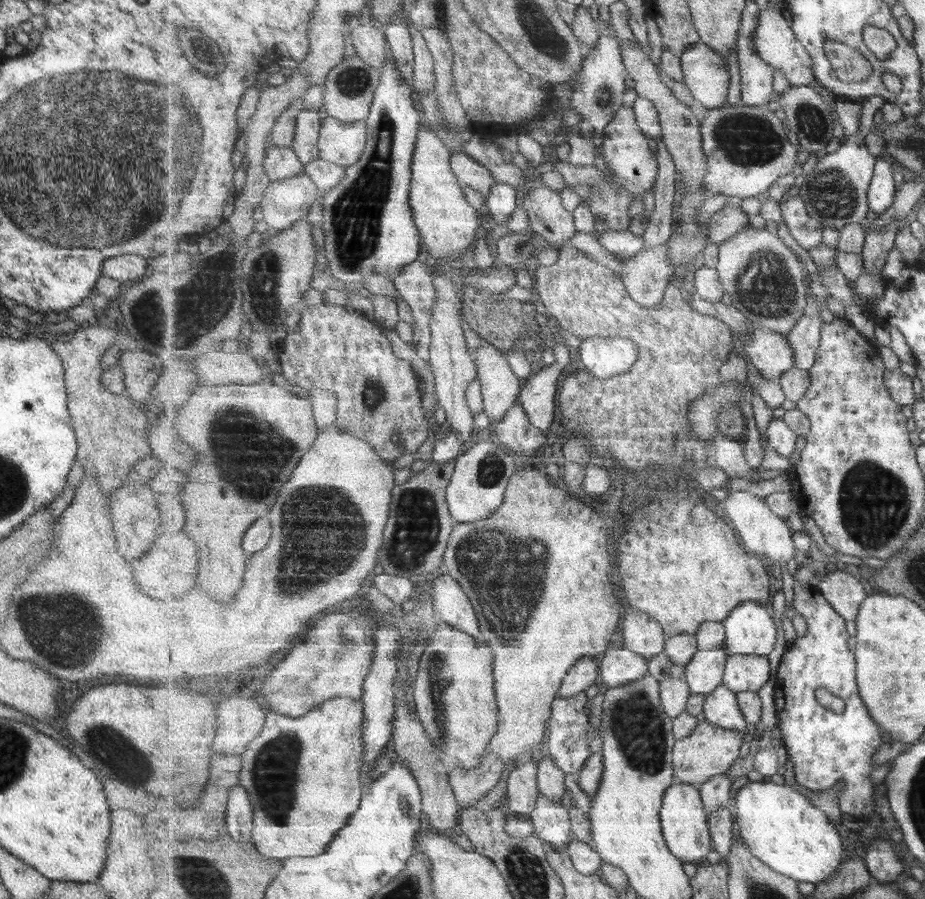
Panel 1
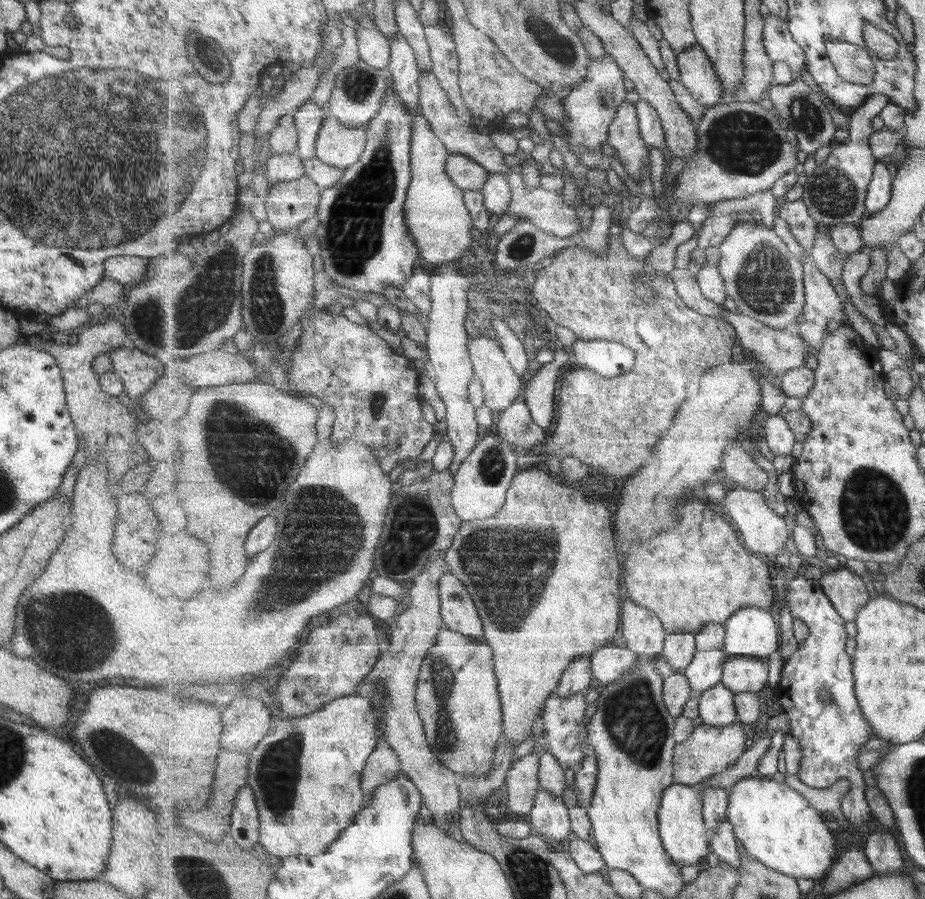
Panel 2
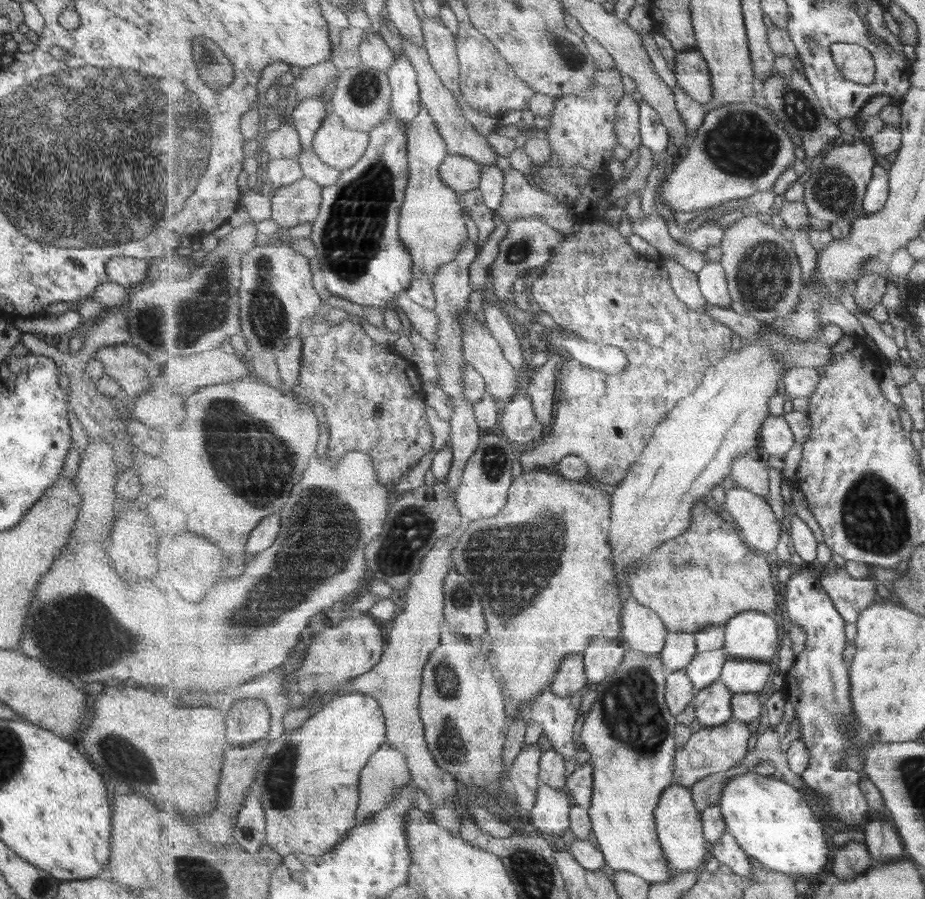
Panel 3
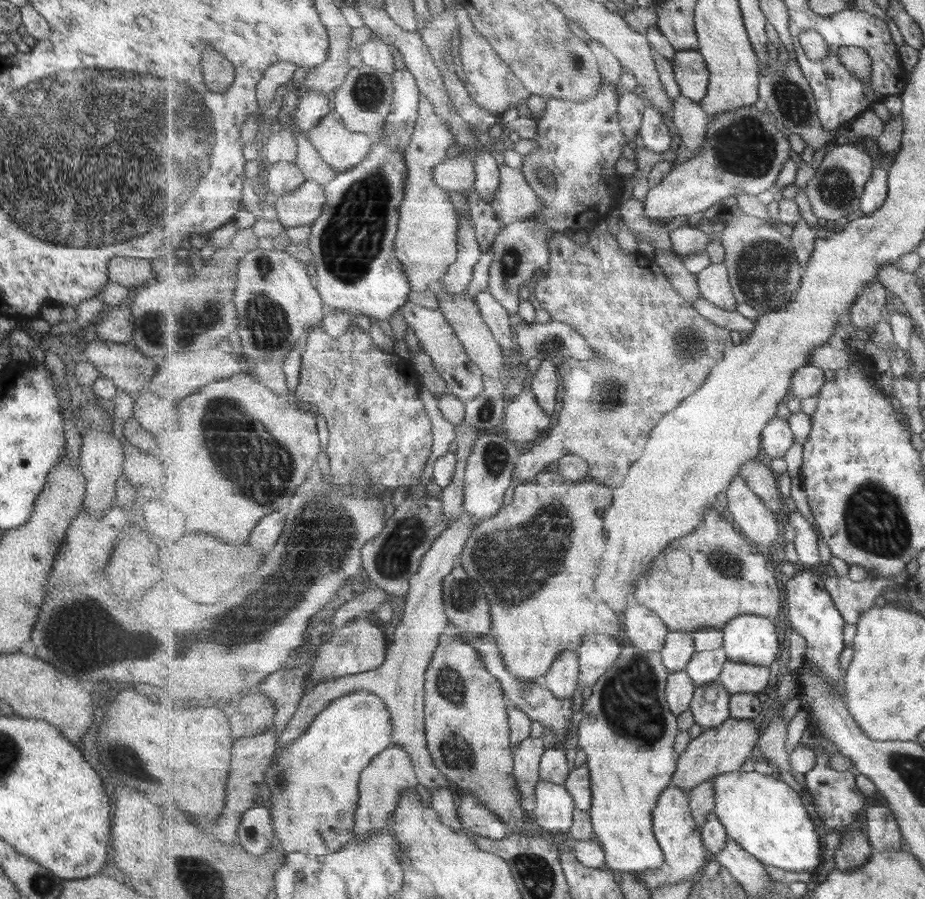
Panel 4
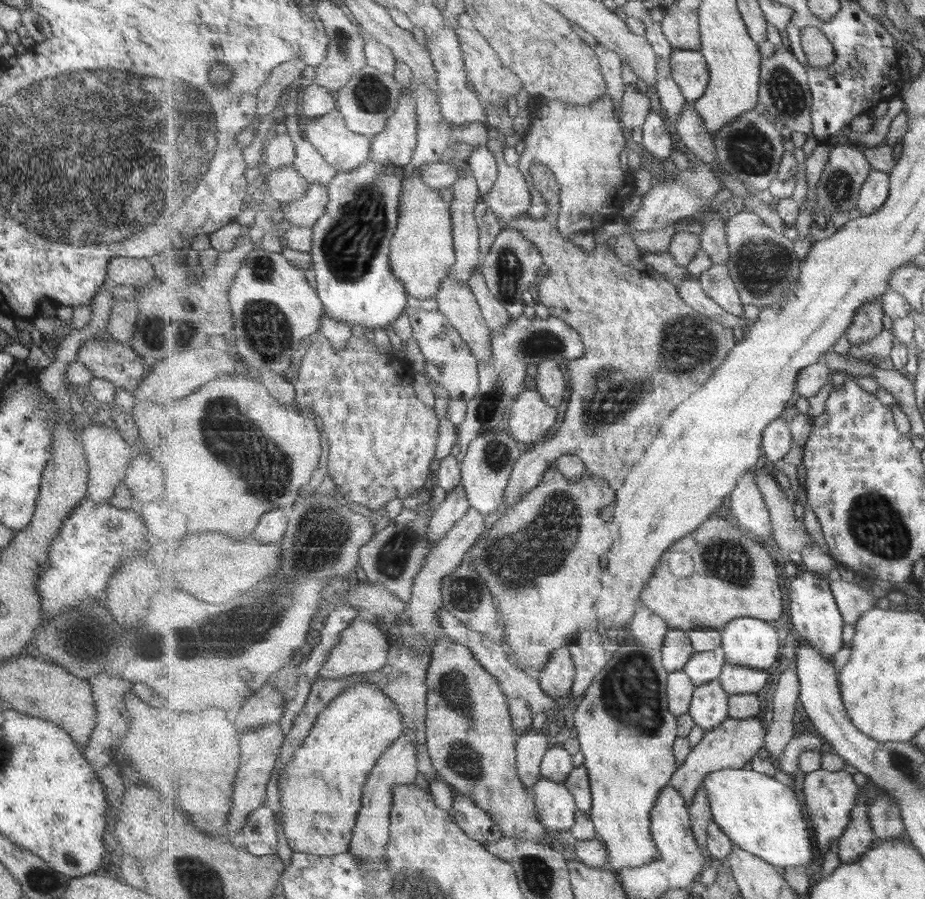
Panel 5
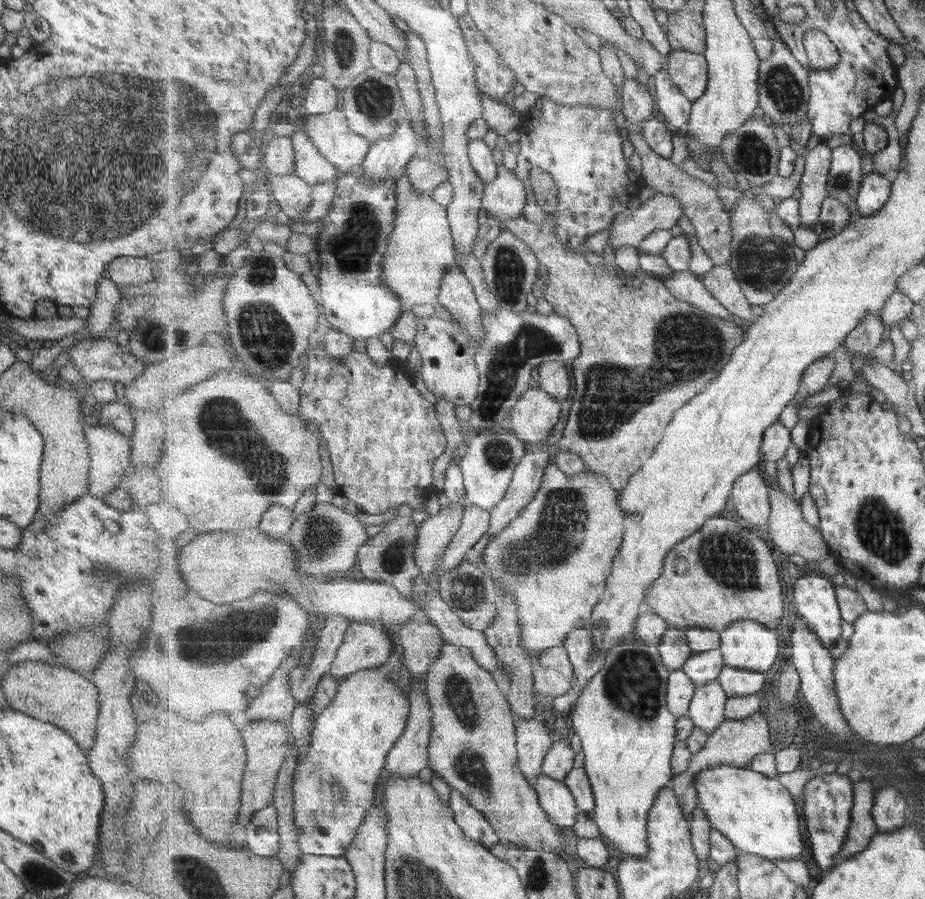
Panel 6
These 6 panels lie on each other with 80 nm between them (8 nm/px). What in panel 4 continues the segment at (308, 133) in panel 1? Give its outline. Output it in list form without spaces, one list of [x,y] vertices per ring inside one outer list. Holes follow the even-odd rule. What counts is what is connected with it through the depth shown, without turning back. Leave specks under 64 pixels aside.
[[[305,90],[293,112],[299,130],[307,133],[331,112],[327,96],[319,91]]]

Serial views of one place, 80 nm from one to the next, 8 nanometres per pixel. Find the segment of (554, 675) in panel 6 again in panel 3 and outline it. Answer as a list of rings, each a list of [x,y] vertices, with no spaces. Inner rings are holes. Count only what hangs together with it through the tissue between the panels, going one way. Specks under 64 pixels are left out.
[[[584,654],[569,655],[559,674],[555,676],[555,682],[551,684],[550,690],[561,698],[567,698],[575,693],[583,693],[589,682],[587,671],[585,671]]]

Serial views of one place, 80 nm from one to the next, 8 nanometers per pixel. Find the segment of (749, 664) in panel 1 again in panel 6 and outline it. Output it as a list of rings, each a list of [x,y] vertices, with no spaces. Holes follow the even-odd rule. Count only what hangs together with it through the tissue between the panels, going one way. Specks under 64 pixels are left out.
[[[725,666],[718,682],[728,697],[749,696],[764,693],[765,673],[752,672],[743,668]]]

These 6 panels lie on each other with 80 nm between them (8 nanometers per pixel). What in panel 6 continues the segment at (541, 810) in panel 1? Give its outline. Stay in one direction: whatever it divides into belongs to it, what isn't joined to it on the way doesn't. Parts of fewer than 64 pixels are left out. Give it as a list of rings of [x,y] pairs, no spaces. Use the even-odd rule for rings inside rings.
[[[541,774],[533,788],[539,795],[542,807],[556,825],[560,827],[575,826],[580,809],[576,803],[576,798],[564,782]]]

